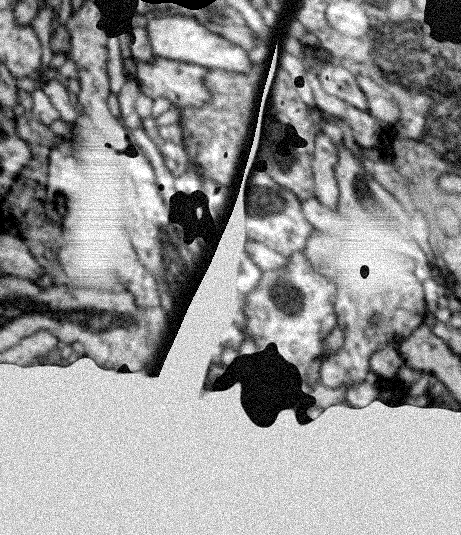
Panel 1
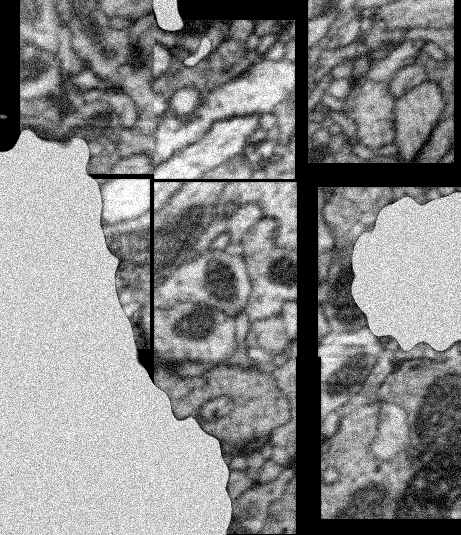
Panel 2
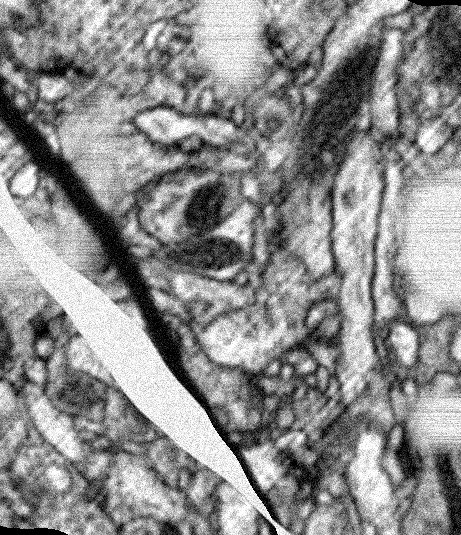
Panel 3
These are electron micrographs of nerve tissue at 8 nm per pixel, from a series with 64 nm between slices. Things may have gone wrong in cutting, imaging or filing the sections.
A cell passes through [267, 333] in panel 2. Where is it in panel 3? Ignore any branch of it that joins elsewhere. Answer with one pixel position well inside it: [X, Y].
[152, 274]

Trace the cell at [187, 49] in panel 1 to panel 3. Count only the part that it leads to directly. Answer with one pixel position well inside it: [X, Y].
[241, 518]

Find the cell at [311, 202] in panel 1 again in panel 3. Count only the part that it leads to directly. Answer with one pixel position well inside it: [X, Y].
[250, 338]

